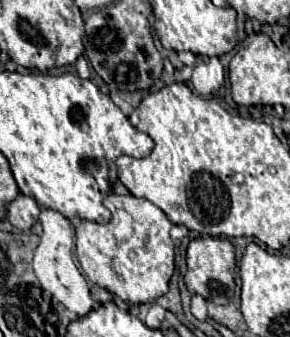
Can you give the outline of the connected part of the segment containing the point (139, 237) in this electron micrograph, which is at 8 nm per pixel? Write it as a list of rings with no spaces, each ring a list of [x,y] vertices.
[[[114,195],[106,197],[106,207],[112,211],[126,211],[132,217],[132,237],[126,241],[118,241],[114,235],[114,227],[118,217],[114,217],[100,225],[94,221],[78,221],[76,223],[76,255],[82,265],[84,275],[98,287],[114,293],[124,303],[140,305],[152,303],[160,295],[168,293],[168,281],[174,273],[174,241],[170,237],[172,223],[164,215],[160,207],[150,203],[148,199],[138,199],[134,195]]]

